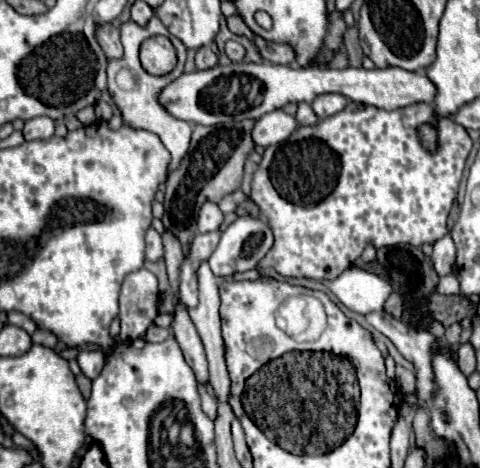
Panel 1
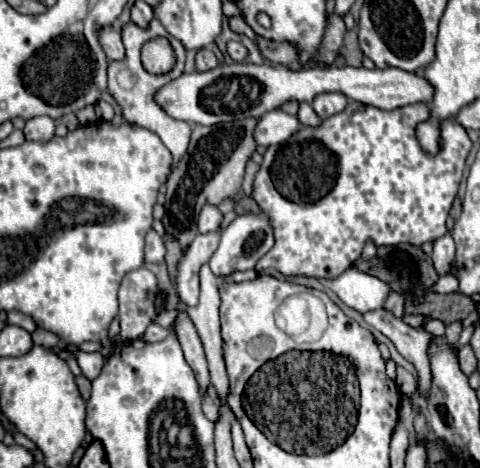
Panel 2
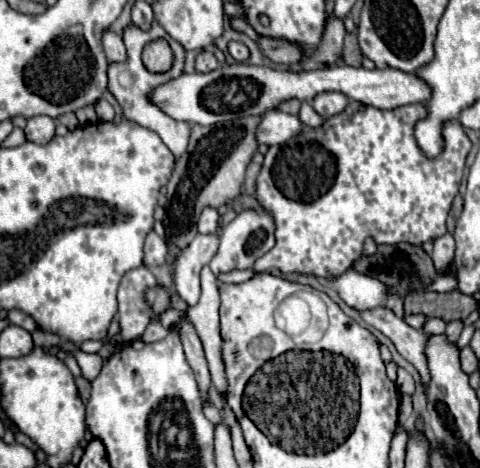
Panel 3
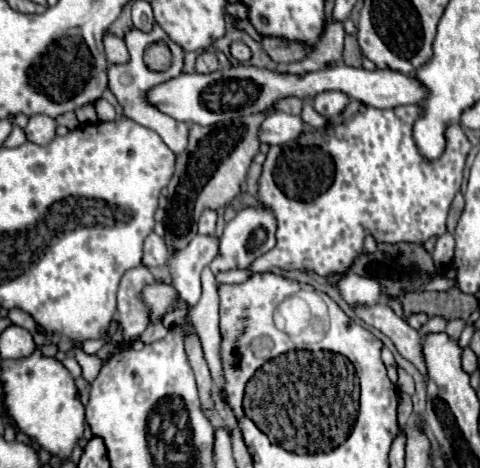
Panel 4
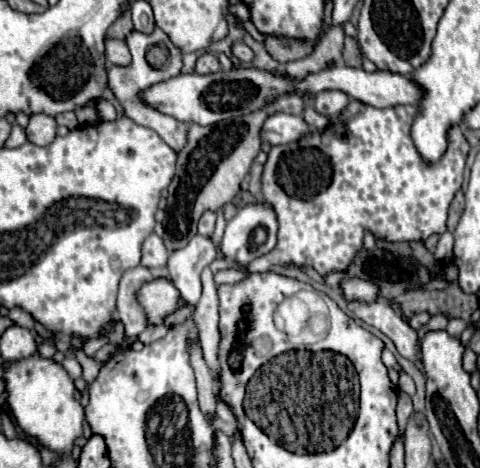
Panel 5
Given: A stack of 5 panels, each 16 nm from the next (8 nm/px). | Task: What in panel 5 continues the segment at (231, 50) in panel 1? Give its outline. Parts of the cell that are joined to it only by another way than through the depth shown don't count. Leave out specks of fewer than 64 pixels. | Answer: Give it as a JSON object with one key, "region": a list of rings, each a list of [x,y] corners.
{"region":[[[234,44],[234,56],[240,60],[240,62],[252,62],[254,60],[254,52],[252,48],[248,48],[246,44]]]}

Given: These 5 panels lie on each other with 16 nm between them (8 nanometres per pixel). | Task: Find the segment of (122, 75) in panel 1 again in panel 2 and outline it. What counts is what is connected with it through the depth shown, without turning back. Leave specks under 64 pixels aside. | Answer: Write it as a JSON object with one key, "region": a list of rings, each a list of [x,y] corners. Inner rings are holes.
{"region":[[[156,18],[152,20],[152,24],[150,24],[148,30],[142,30],[142,28],[138,28],[132,22],[128,26],[124,26],[124,30],[122,30],[122,42],[126,46],[126,58],[124,58],[124,62],[112,62],[108,66],[108,90],[116,98],[116,102],[120,104],[122,114],[124,114],[124,118],[128,122],[132,122],[136,126],[142,126],[142,128],[148,128],[148,130],[152,130],[152,132],[156,132],[160,136],[160,140],[172,152],[174,166],[176,166],[176,160],[180,160],[180,156],[184,154],[184,148],[188,148],[188,136],[192,132],[192,126],[188,122],[174,120],[162,108],[156,108],[156,102],[152,100],[152,92],[156,92],[156,88],[160,88],[160,84],[168,84],[168,80],[174,80],[176,76],[182,74],[186,50],[184,50],[184,46],[178,40],[172,40],[172,36],[168,36],[168,32],[164,32],[164,26]],[[158,36],[164,36],[172,44],[174,54],[176,54],[176,64],[166,74],[150,74],[150,72],[146,72],[146,68],[142,66],[142,60],[140,60],[140,50],[144,46],[144,42],[148,42],[152,38],[158,38]]]}

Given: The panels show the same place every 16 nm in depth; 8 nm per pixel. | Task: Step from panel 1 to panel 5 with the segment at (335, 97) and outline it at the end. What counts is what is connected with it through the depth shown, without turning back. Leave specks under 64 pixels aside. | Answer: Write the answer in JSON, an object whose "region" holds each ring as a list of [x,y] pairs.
{"region":[[[328,90],[328,92],[316,94],[314,108],[324,116],[338,116],[348,106],[348,102],[350,102],[350,98],[344,92]]]}

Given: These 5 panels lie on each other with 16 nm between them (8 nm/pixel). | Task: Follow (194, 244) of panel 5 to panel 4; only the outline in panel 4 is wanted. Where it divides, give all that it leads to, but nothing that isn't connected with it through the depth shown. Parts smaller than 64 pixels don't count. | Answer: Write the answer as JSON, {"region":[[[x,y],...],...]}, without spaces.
{"region":[[[196,234],[186,248],[170,254],[168,268],[172,284],[188,306],[194,306],[198,302],[200,272],[214,260],[216,254],[218,254],[218,242],[212,236],[200,236],[200,234]]]}

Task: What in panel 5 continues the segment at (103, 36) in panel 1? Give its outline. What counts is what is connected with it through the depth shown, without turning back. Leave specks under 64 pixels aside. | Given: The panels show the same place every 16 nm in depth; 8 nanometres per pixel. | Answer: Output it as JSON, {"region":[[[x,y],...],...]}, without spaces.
{"region":[[[110,38],[106,40],[106,58],[110,64],[114,66],[128,66],[132,56],[128,52],[128,46],[116,38]]]}

